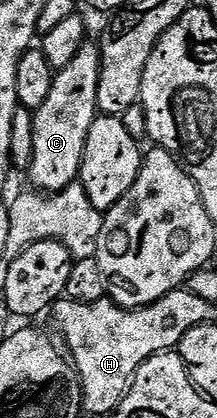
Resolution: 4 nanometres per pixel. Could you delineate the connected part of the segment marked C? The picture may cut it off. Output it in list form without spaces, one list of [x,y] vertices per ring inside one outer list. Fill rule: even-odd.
[[[86,42],[70,66],[53,75],[46,102],[35,109],[33,122],[33,158],[30,167],[33,189],[53,194],[77,183],[80,163],[86,150],[90,126],[98,115],[96,99],[100,81],[100,50],[95,43]]]

